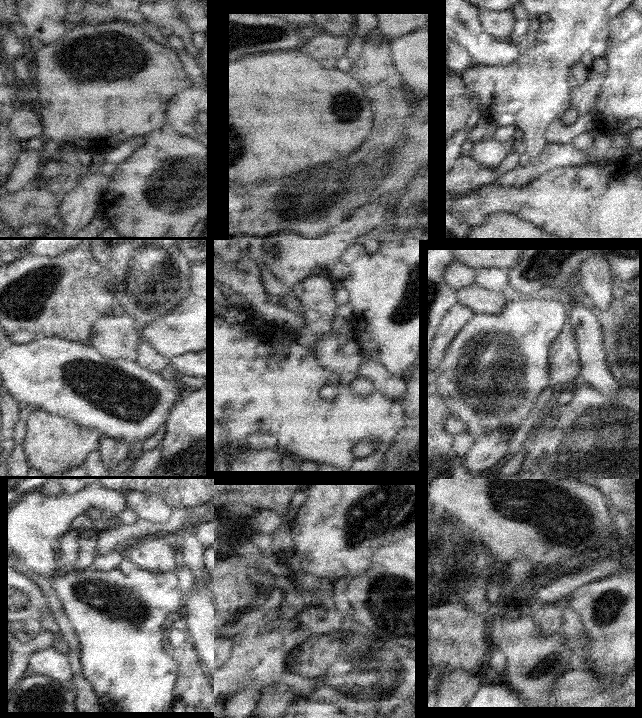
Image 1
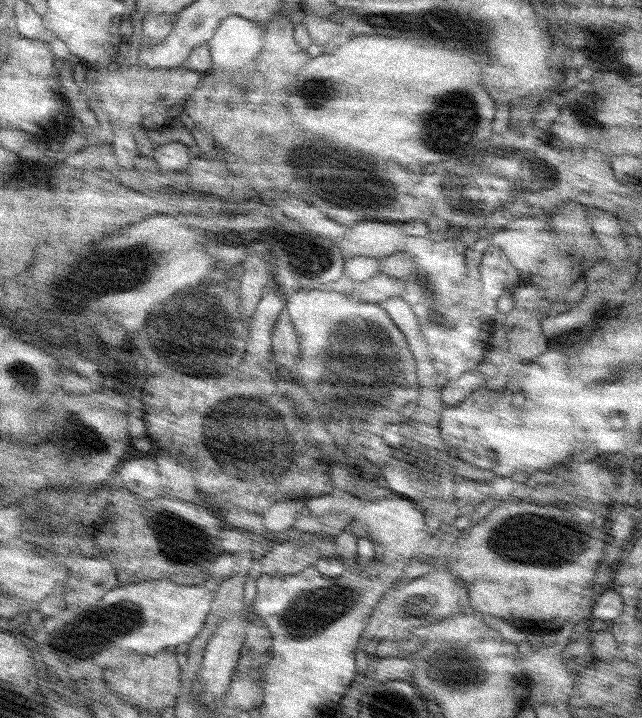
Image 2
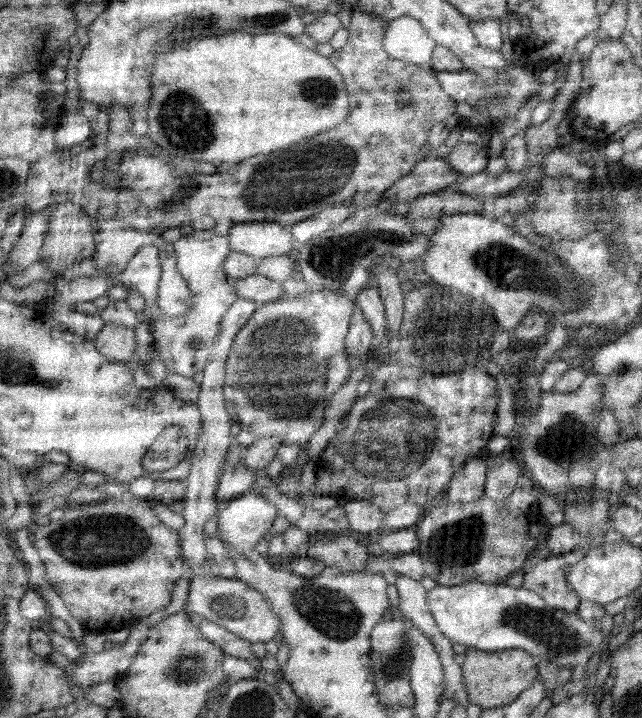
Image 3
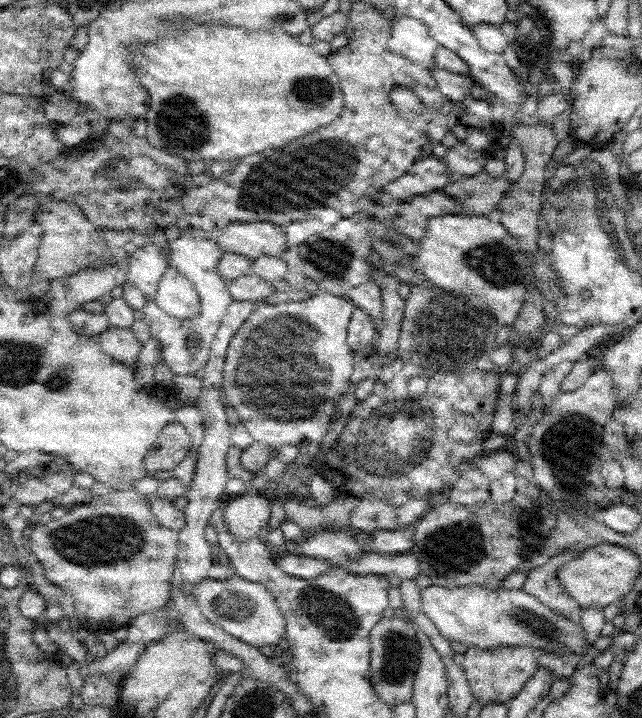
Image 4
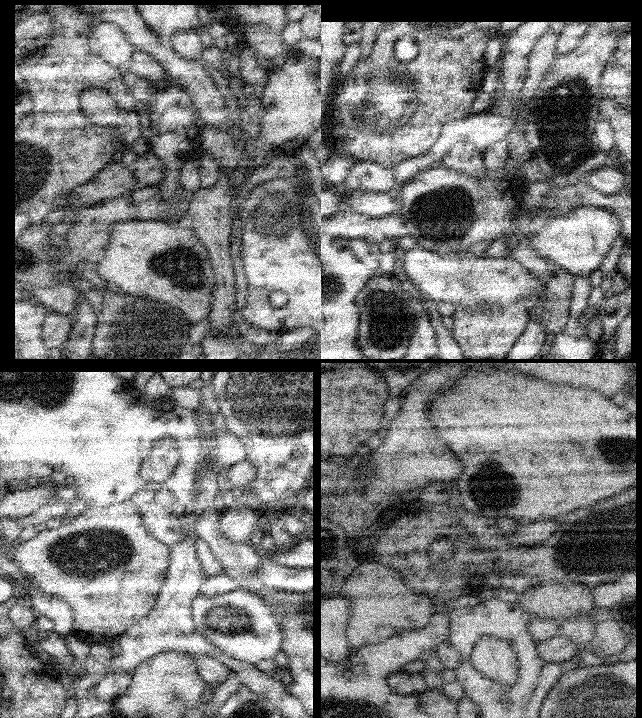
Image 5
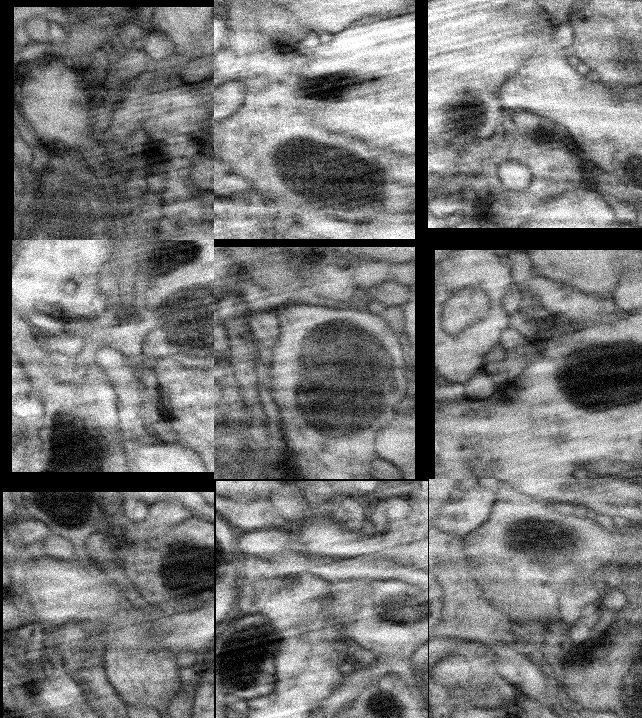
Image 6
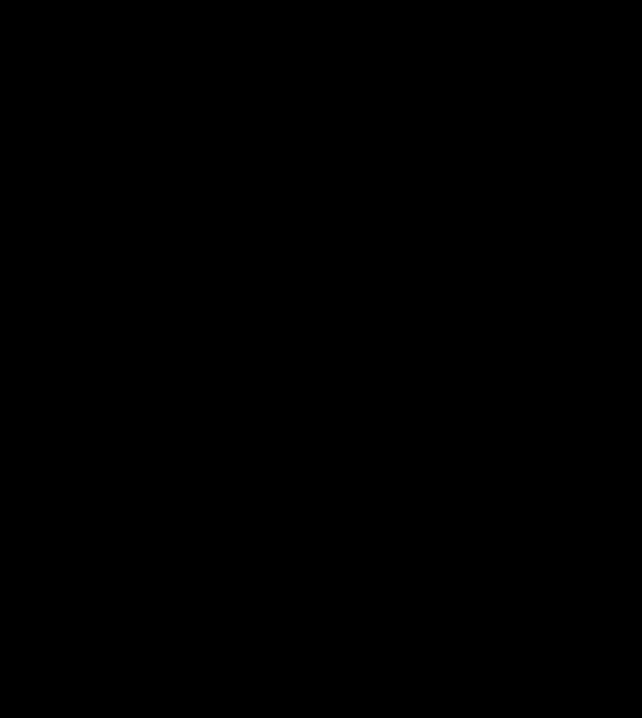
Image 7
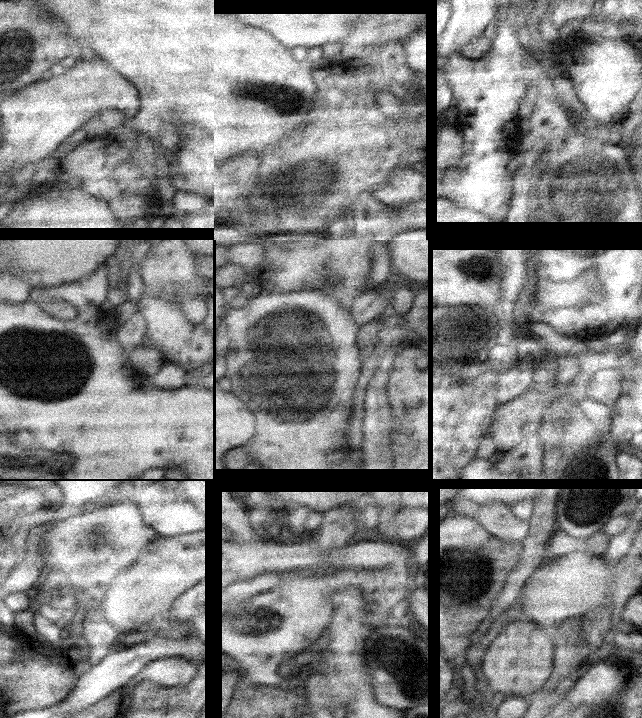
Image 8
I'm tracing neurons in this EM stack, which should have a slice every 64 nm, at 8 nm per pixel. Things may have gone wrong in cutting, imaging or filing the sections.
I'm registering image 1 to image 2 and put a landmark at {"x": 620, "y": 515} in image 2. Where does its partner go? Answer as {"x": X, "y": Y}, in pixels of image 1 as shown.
{"x": 14, "y": 33}

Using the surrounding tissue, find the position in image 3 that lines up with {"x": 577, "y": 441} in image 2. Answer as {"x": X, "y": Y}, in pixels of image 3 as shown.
{"x": 64, "y": 441}

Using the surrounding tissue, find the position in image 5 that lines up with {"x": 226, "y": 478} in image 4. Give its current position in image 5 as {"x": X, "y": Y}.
{"x": 218, "y": 490}

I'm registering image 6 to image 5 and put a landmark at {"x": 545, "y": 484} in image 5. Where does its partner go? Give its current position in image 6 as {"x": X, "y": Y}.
{"x": 397, "y": 121}

